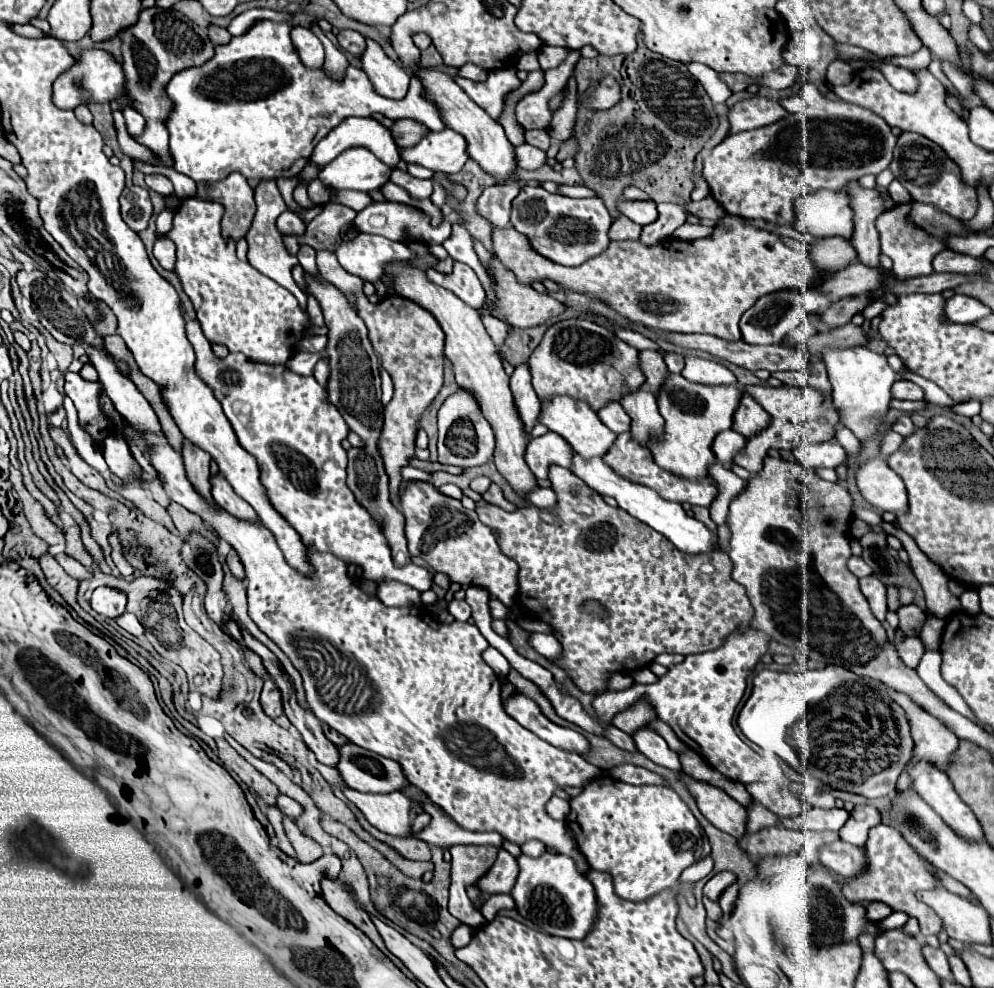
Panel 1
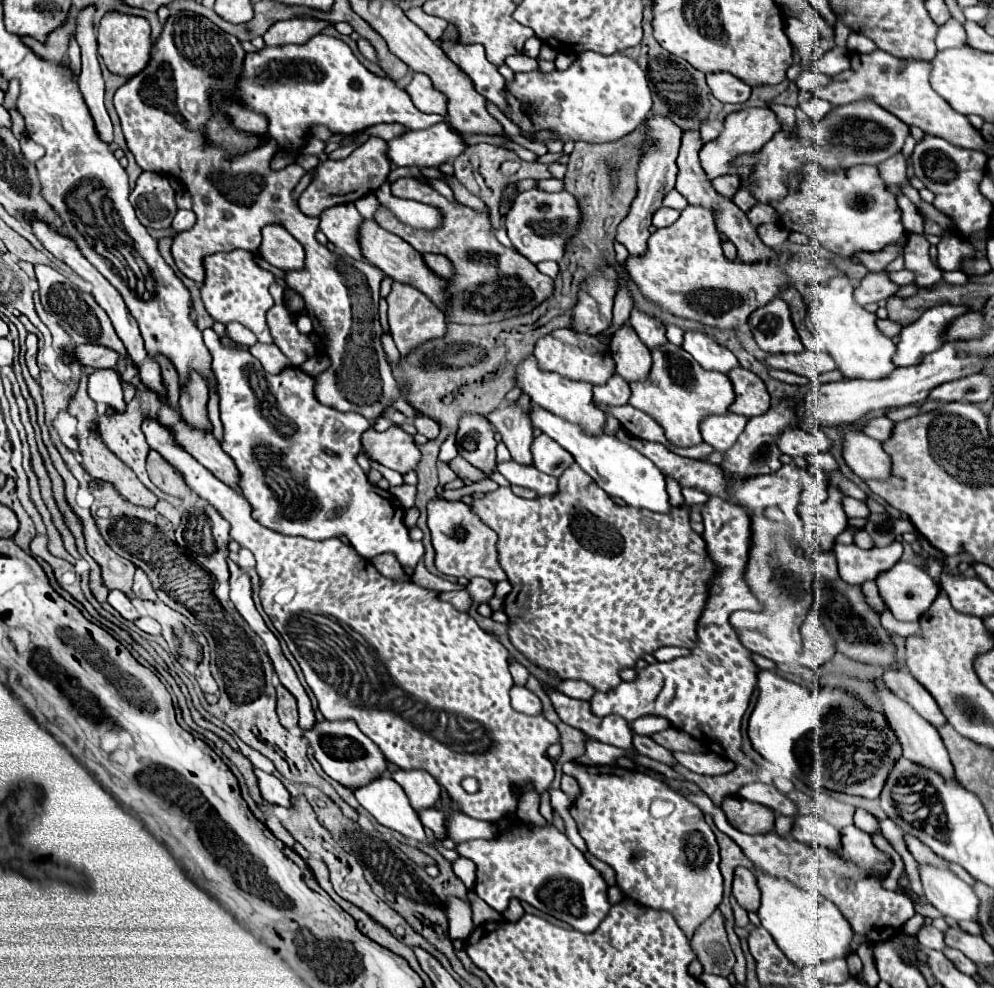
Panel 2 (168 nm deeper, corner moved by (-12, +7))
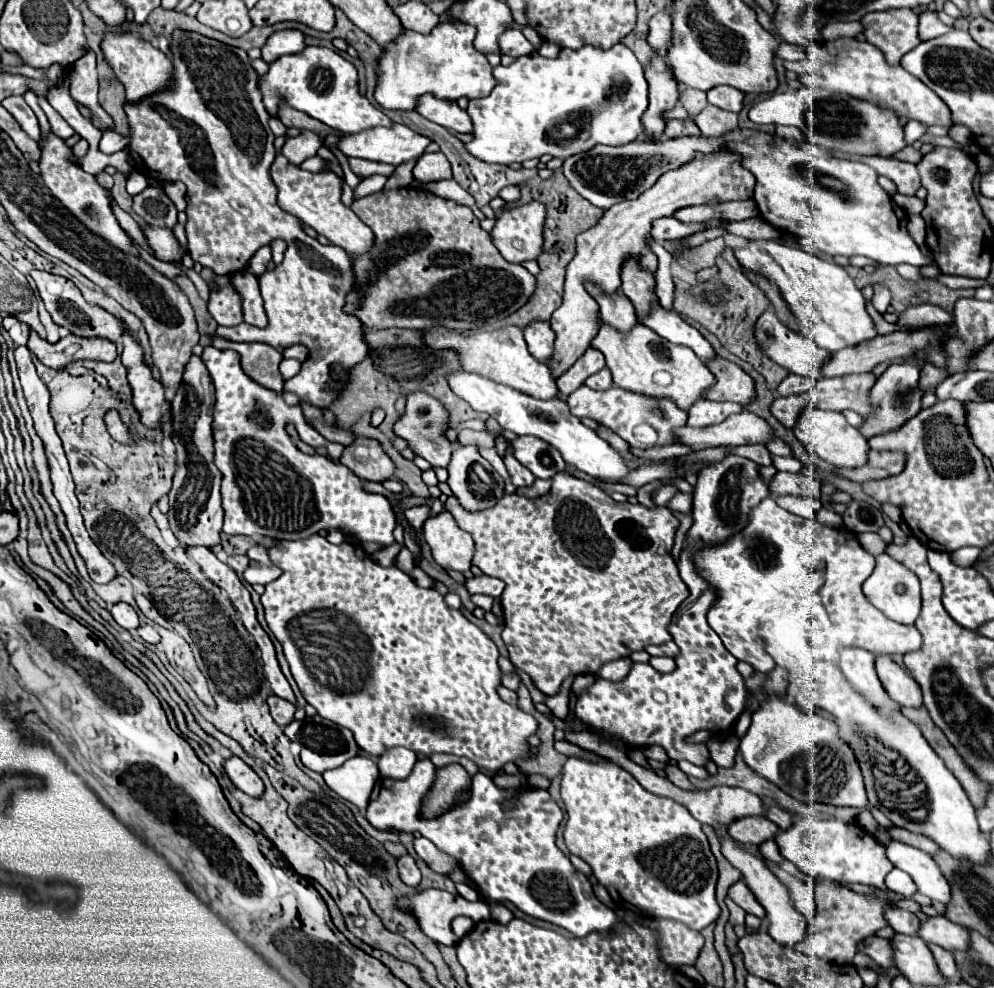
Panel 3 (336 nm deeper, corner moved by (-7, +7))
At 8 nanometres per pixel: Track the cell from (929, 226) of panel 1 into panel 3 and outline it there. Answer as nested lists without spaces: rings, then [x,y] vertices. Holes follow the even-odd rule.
[[[878,286],[878,290],[874,290],[874,298],[872,298],[874,308],[884,314],[888,306],[890,306],[890,294],[886,294],[886,290],[882,290],[882,286]]]

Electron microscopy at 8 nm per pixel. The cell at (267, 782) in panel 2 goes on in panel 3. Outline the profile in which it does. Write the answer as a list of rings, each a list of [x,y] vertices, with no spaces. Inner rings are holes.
[[[230,756],[228,760],[222,762],[222,768],[228,774],[228,778],[234,782],[234,786],[242,790],[244,794],[260,796],[264,792],[264,784],[258,778],[258,774],[248,764],[244,764],[240,758]]]

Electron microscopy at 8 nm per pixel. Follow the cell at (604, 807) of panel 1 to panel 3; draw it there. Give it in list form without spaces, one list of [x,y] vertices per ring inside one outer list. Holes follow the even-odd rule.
[[[570,756],[564,764],[562,800],[568,812],[564,840],[570,854],[580,856],[592,868],[592,874],[610,890],[618,908],[648,918],[678,920],[692,930],[702,930],[716,922],[720,914],[716,900],[716,860],[702,832],[702,824],[686,806],[644,790],[630,772],[612,762],[592,762],[578,756]]]

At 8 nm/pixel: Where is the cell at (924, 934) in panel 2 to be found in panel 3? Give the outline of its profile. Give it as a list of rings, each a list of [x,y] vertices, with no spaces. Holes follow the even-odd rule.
[[[888,906],[888,908],[884,910],[884,918],[886,918],[888,926],[894,928],[896,932],[916,934],[916,930],[918,930],[918,918],[916,918],[912,912],[906,912],[906,910]]]

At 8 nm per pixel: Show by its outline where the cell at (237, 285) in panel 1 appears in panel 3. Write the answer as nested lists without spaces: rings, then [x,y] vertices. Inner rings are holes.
[[[208,270],[200,272],[206,282],[216,282],[220,288],[210,292],[208,310],[220,326],[238,326],[242,322],[242,306],[238,292],[232,286],[232,276],[214,276]]]

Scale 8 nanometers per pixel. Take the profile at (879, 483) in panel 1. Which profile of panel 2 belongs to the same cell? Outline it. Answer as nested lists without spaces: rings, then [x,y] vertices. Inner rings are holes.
[[[849,432],[845,436],[843,444],[843,458],[849,464],[849,468],[863,480],[887,480],[893,476],[893,460],[891,456],[883,450],[883,444],[865,436],[863,432]]]

